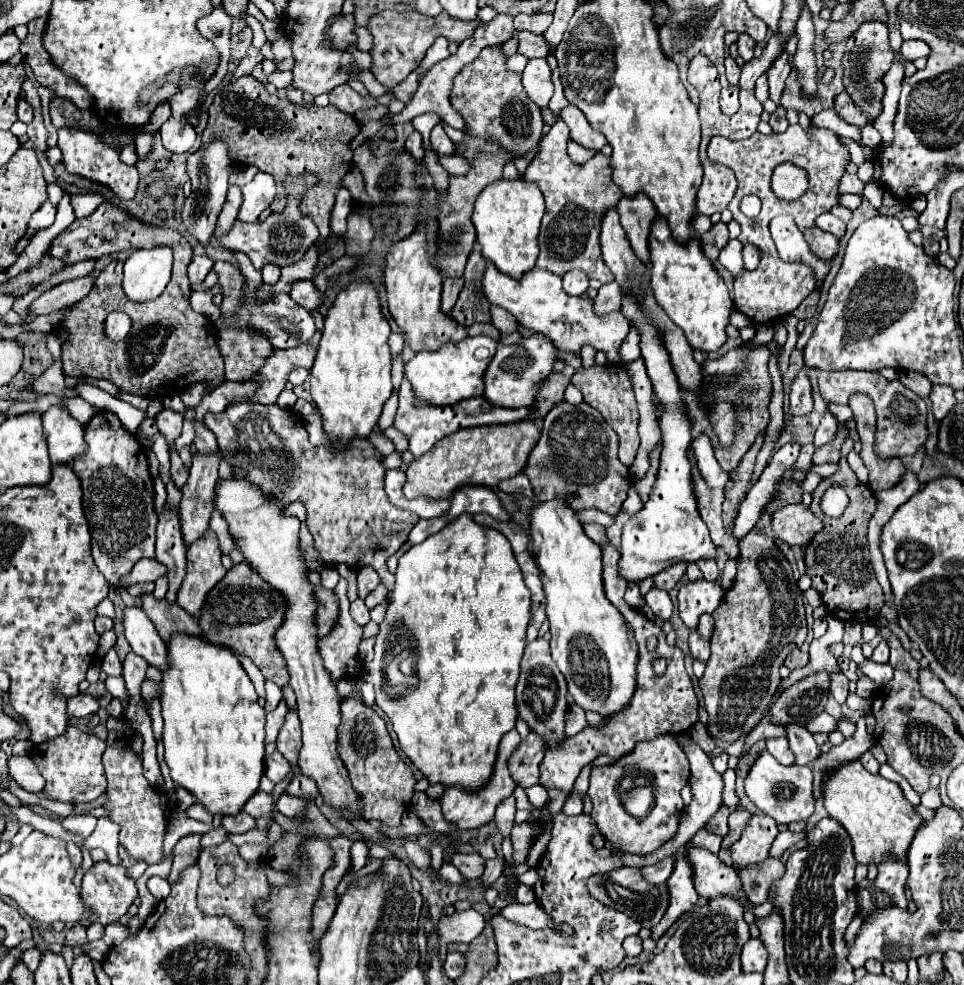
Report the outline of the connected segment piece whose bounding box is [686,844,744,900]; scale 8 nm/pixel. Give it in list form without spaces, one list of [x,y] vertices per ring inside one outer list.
[[[686,846],[690,864],[694,864],[694,888],[698,888],[698,894],[712,900],[720,894],[736,894],[744,898],[738,872],[734,868],[728,868],[720,862],[720,858],[712,852],[706,852],[704,848]]]

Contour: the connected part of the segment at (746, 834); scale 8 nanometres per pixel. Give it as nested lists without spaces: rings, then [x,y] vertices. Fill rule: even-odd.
[[[750,816],[740,840],[730,848],[734,866],[742,868],[766,860],[776,834],[778,830],[770,816]]]

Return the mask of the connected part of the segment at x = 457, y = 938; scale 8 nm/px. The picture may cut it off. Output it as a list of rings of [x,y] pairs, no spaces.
[[[476,910],[466,912],[454,912],[452,916],[444,916],[436,922],[436,934],[438,934],[439,956],[444,964],[447,956],[448,944],[454,942],[466,942],[470,944],[480,932],[484,930],[484,916]]]

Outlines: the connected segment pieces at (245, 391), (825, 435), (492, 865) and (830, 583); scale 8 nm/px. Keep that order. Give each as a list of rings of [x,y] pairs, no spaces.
[[[224,382],[218,386],[214,392],[208,392],[200,404],[196,406],[196,420],[204,420],[208,412],[224,412],[228,402],[232,398],[242,398],[242,396],[252,396],[256,390],[254,382]]]
[[[826,408],[826,414],[824,414],[824,418],[820,420],[820,426],[818,426],[818,430],[816,430],[814,446],[820,448],[822,444],[830,442],[830,440],[836,436],[836,428],[838,428],[838,418]]]
[[[500,858],[500,860],[488,860],[488,862],[486,862],[486,870],[484,870],[484,874],[482,874],[484,884],[496,882],[496,880],[502,876],[504,868],[506,868],[506,860],[504,860],[504,858]]]
[[[840,458],[840,470],[838,474],[826,478],[816,490],[812,500],[812,510],[820,516],[820,500],[826,488],[830,488],[834,482],[842,482],[842,488],[846,490],[850,502],[840,518],[826,518],[824,516],[824,530],[814,536],[810,546],[806,548],[806,574],[812,580],[812,588],[820,592],[822,602],[826,604],[828,612],[842,620],[842,622],[874,622],[880,614],[880,608],[884,606],[884,592],[882,586],[876,580],[876,574],[870,566],[870,552],[868,552],[868,522],[872,514],[876,512],[876,496],[874,492],[858,482],[856,474],[848,466],[846,458]]]

